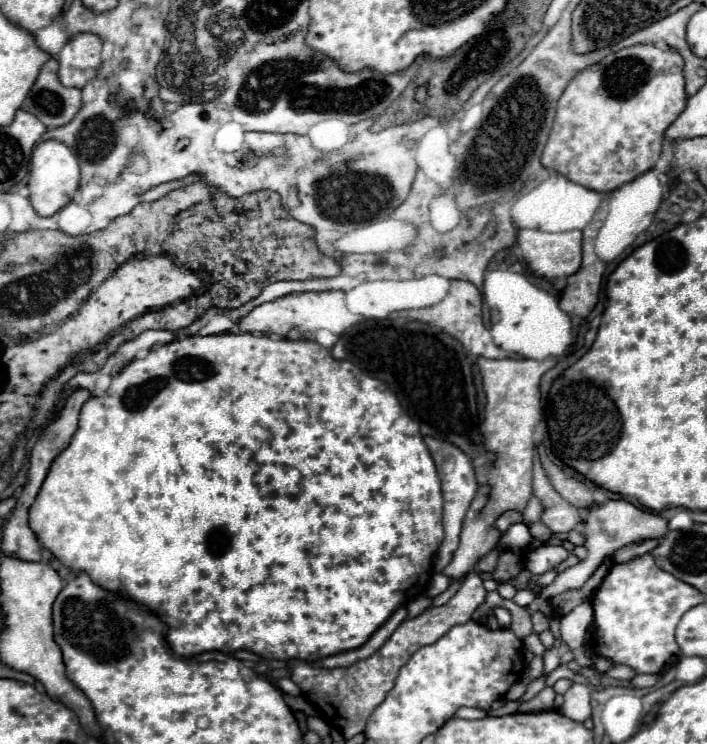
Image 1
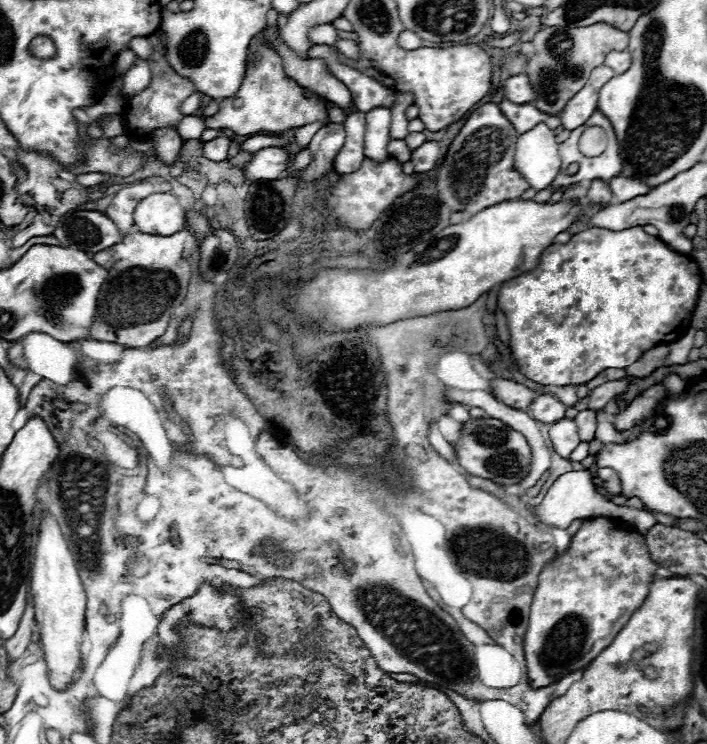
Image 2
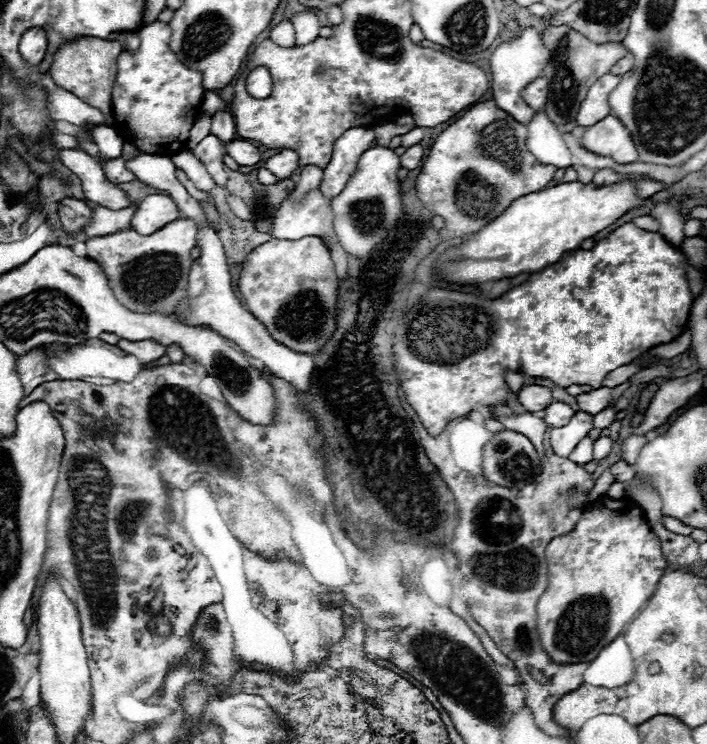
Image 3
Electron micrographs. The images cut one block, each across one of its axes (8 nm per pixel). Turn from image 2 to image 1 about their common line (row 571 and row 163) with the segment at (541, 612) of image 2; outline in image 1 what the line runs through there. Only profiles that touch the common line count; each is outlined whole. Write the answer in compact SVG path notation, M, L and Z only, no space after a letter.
M636 44L622 48L620 52L606 56L604 62L580 72L568 84L558 102L554 126L540 162L584 188L612 192L622 184L636 180L640 174L654 170L662 154L664 134L676 116L684 110L686 100L684 60L680 58L678 50L658 48L656 44Z

